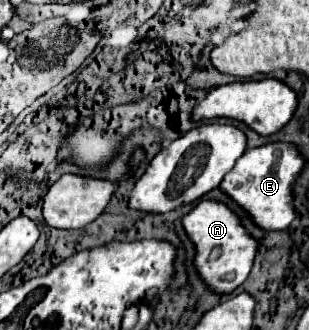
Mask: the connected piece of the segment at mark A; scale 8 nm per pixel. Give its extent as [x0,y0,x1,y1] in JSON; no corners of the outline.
[182,200,258,294]

